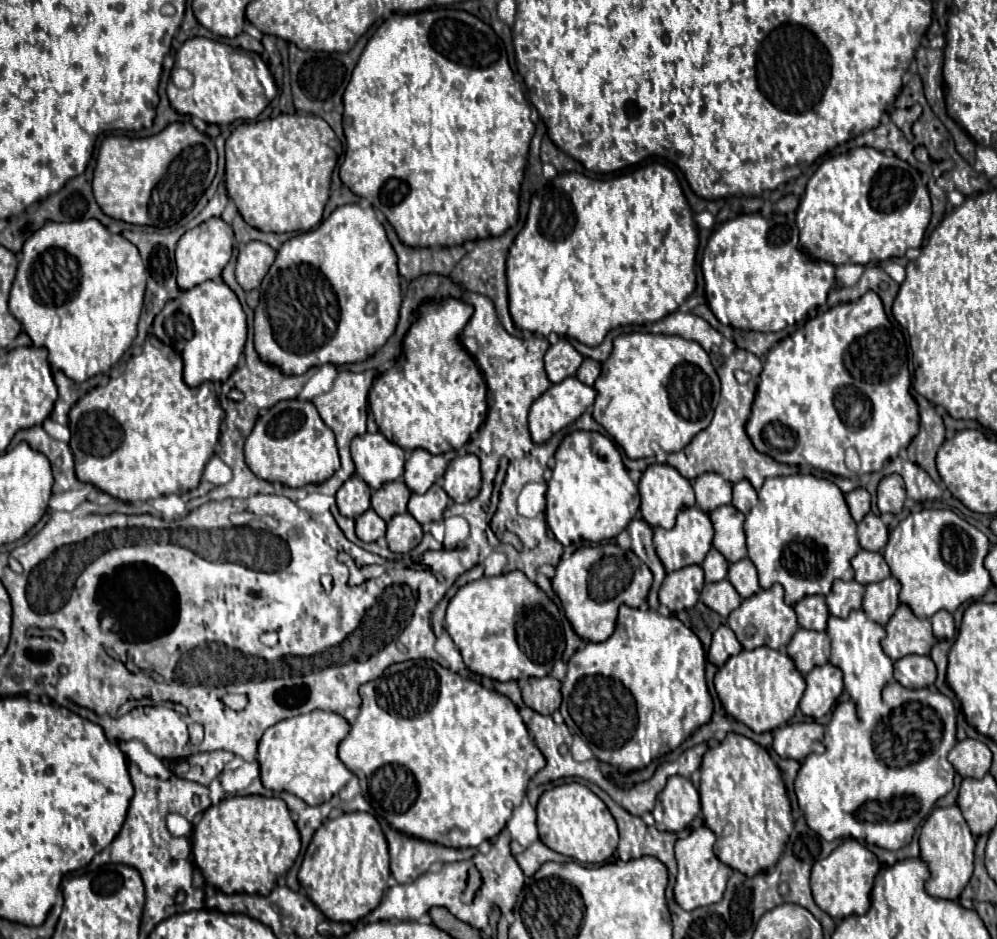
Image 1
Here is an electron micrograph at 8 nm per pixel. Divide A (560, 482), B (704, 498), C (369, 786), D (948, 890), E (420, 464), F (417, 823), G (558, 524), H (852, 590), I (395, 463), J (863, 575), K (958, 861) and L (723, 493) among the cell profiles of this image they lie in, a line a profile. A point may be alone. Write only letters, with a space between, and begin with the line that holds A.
A G
B L
C F
D K
E
H
I
J

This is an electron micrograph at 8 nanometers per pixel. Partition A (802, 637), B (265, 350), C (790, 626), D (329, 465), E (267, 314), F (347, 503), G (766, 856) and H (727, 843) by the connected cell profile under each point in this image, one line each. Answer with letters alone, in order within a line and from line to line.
A
B E
C
D
F
G H

